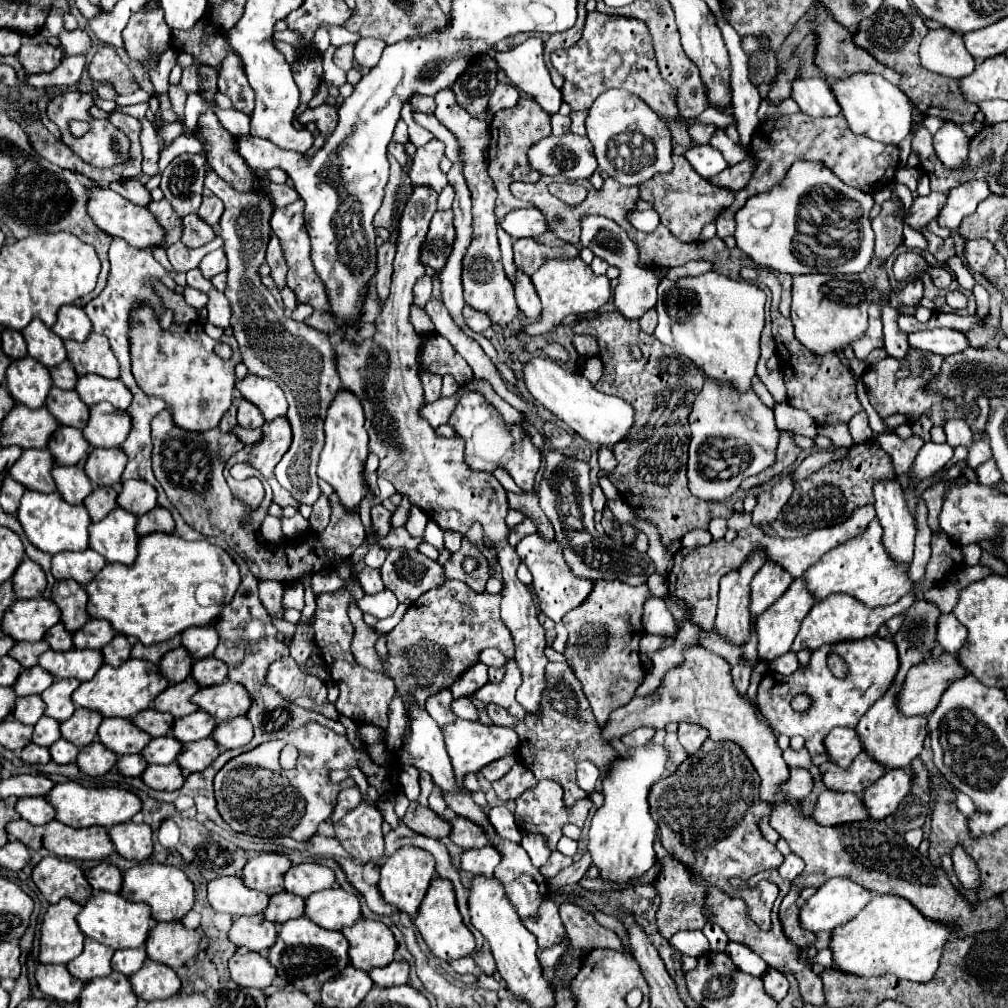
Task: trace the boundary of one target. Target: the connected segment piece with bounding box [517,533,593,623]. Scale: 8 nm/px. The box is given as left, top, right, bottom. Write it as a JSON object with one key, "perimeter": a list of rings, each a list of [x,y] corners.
{"perimeter":[[[535,533],[535,535],[527,535],[527,537],[523,537],[523,539],[517,543],[517,555],[519,555],[521,561],[529,567],[529,571],[531,571],[531,575],[533,575],[533,589],[535,589],[535,595],[537,595],[537,601],[539,601],[539,609],[541,609],[541,613],[545,613],[549,619],[553,619],[553,621],[559,623],[561,617],[563,617],[569,609],[581,605],[581,603],[587,599],[587,595],[589,595],[591,587],[593,587],[593,581],[575,577],[575,575],[569,571],[565,559],[563,559],[563,555],[561,555],[561,549],[557,547],[555,541],[551,541],[551,543],[549,543],[549,541],[543,541],[537,533]]]}

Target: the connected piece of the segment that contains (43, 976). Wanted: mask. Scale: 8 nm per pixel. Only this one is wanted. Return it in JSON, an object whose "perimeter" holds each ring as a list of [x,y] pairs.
{"perimeter":[[[39,965],[35,971],[39,989],[55,1001],[77,1001],[83,991],[83,981],[73,977],[65,965]]]}

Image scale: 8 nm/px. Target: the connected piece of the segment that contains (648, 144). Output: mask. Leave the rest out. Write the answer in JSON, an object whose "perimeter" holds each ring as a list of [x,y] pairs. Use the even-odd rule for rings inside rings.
{"perimeter":[[[623,89],[605,91],[589,109],[585,125],[587,137],[595,147],[599,169],[621,185],[641,185],[653,175],[669,173],[673,169],[671,131],[667,123],[647,103],[643,103],[643,99],[637,99],[637,95]]]}

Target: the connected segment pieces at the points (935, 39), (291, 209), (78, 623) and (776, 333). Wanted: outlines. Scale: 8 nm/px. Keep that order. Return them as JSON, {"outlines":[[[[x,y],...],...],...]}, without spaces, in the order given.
{"outlines":[[[[949,29],[929,31],[919,47],[921,65],[945,77],[963,79],[975,69],[975,59],[965,49],[963,37]]],[[[295,201],[289,207],[277,209],[271,217],[271,229],[277,233],[279,241],[281,241],[281,249],[283,255],[287,259],[289,265],[289,273],[287,273],[287,285],[293,289],[293,293],[297,295],[299,303],[309,303],[313,309],[321,309],[321,311],[329,311],[329,303],[325,297],[325,289],[321,279],[317,277],[311,259],[309,259],[309,235],[303,223],[303,201]]],[[[73,579],[67,581],[57,581],[53,587],[53,601],[57,603],[57,607],[61,609],[61,621],[65,623],[67,631],[77,631],[81,629],[91,615],[85,611],[87,607],[87,591],[83,585],[79,585]]],[[[759,267],[743,269],[741,271],[743,279],[749,281],[763,281],[771,293],[771,325],[773,325],[773,339],[777,347],[777,359],[779,359],[779,369],[785,375],[785,385],[787,385],[787,403],[795,409],[801,409],[813,417],[815,425],[831,425],[831,423],[849,423],[849,419],[863,411],[859,397],[857,397],[857,381],[847,365],[847,359],[837,355],[837,353],[827,353],[823,357],[813,355],[809,349],[805,349],[793,335],[793,323],[791,319],[785,319],[779,313],[779,297],[781,297],[781,283],[775,277],[775,273]]]]}

